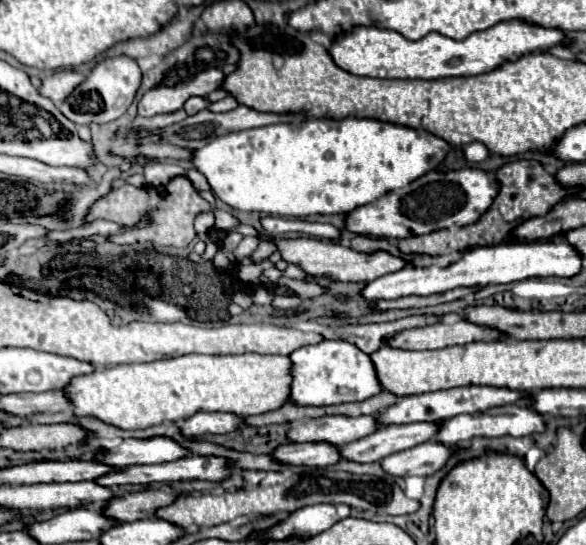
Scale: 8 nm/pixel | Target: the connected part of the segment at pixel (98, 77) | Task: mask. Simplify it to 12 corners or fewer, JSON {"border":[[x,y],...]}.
{"border":[[129,57],[103,59],[59,105],[77,125],[119,119],[141,85]]}

